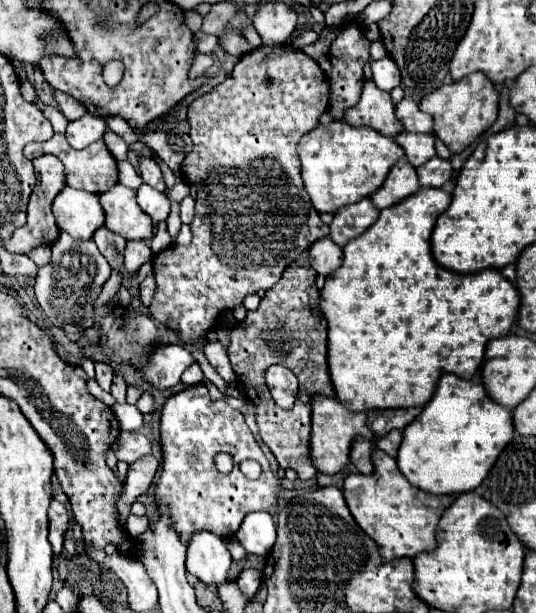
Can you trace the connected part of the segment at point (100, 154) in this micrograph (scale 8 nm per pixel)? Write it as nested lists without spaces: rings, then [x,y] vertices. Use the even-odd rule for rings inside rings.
[[[45,106],[45,108],[43,108],[43,116],[49,116],[49,122],[53,124],[55,134],[53,134],[53,138],[47,140],[47,142],[29,142],[29,144],[25,146],[25,156],[27,156],[29,160],[35,160],[35,158],[39,158],[39,156],[43,156],[43,154],[55,154],[55,156],[65,164],[65,170],[69,172],[69,182],[67,182],[67,184],[69,184],[71,188],[89,190],[89,192],[93,192],[93,194],[103,194],[103,192],[107,192],[109,188],[113,188],[113,186],[117,184],[117,162],[115,162],[115,158],[111,156],[111,152],[107,150],[107,146],[105,146],[103,140],[99,140],[99,142],[95,142],[95,144],[91,144],[91,146],[83,148],[83,150],[75,150],[75,148],[71,148],[69,142],[65,140],[65,128],[67,128],[67,124],[69,124],[67,118],[65,118],[57,108],[51,108],[51,106]]]

